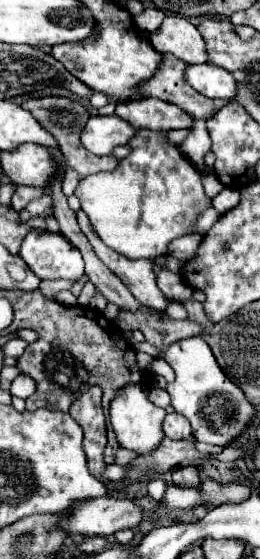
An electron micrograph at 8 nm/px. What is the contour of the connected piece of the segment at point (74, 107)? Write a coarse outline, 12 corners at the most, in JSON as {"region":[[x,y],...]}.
{"region":[[46,96],[34,118],[56,138],[66,164],[84,178],[114,170],[114,156],[80,144],[88,110],[64,96]]}

